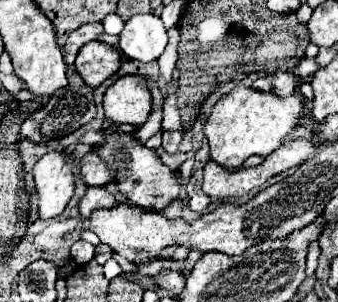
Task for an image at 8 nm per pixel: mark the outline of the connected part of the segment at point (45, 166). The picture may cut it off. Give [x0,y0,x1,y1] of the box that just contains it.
[32,151,74,217]

